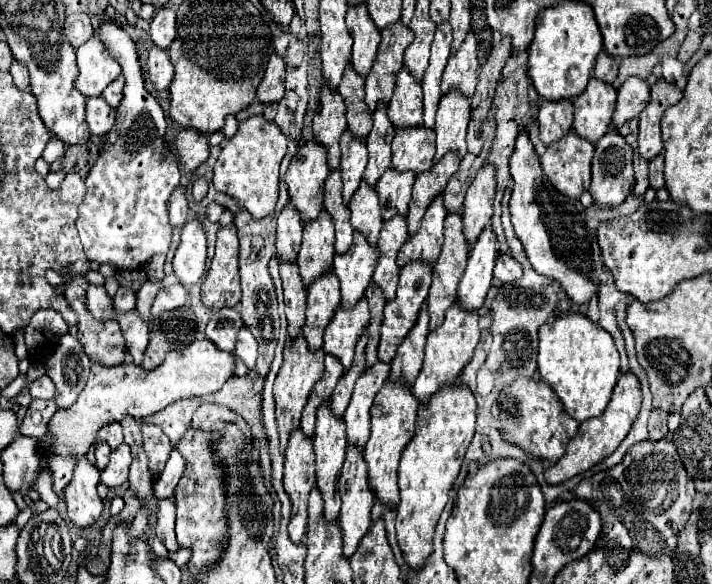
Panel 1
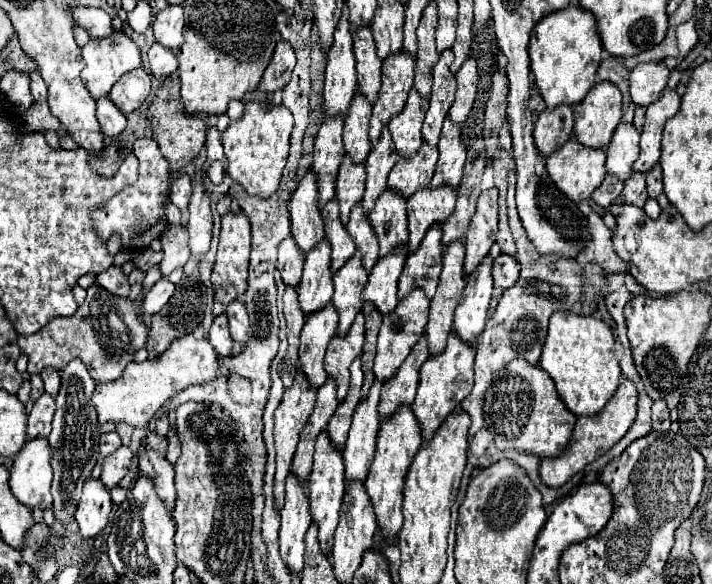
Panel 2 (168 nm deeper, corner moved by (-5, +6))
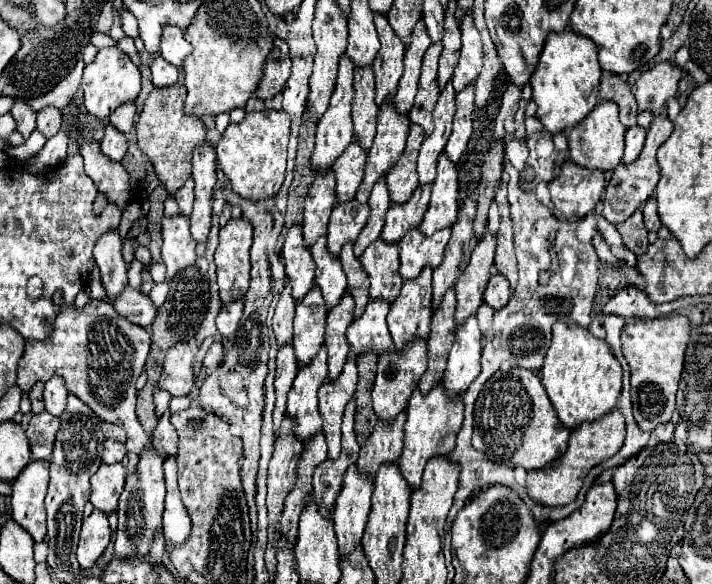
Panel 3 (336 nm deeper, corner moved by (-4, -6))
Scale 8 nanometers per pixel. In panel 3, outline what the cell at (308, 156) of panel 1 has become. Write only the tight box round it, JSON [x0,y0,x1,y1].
[283,222,313,300]

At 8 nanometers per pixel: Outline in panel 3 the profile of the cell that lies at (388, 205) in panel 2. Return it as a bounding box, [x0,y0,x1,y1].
[361,236,403,302]

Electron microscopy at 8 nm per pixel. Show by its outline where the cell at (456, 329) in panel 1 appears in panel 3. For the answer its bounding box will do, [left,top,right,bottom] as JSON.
[399,382,463,488]

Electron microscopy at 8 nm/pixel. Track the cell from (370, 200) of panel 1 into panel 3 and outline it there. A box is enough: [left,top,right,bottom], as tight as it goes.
[339,242,369,316]

